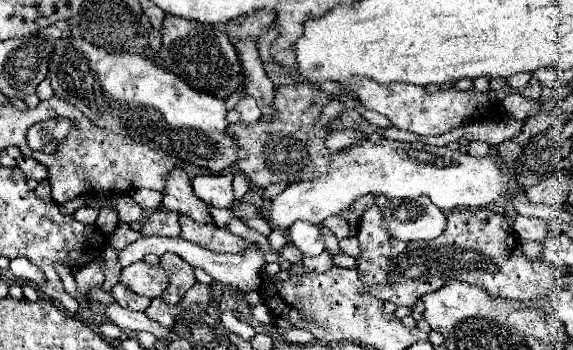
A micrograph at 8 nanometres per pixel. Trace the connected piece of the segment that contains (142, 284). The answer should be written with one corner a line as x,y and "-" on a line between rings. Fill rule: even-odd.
134,262
122,268
120,280
134,294
140,294
146,298
158,298
168,288
168,276
160,264
150,266
146,262

